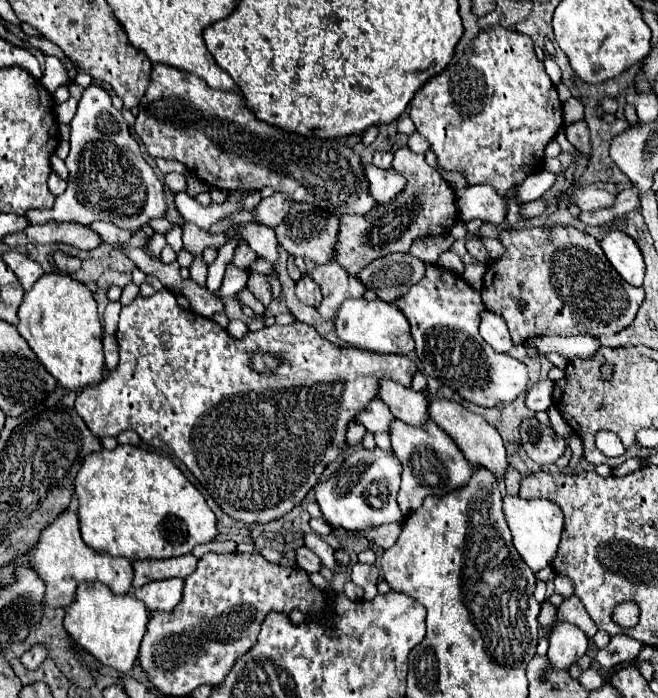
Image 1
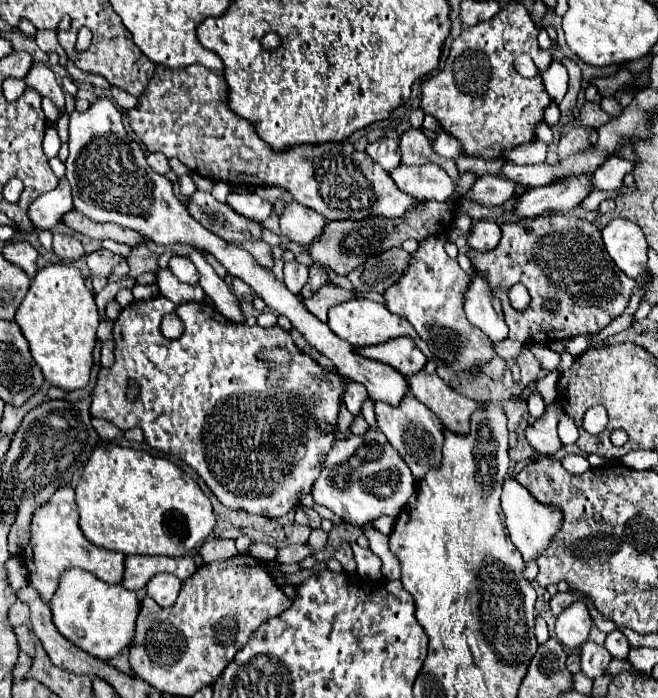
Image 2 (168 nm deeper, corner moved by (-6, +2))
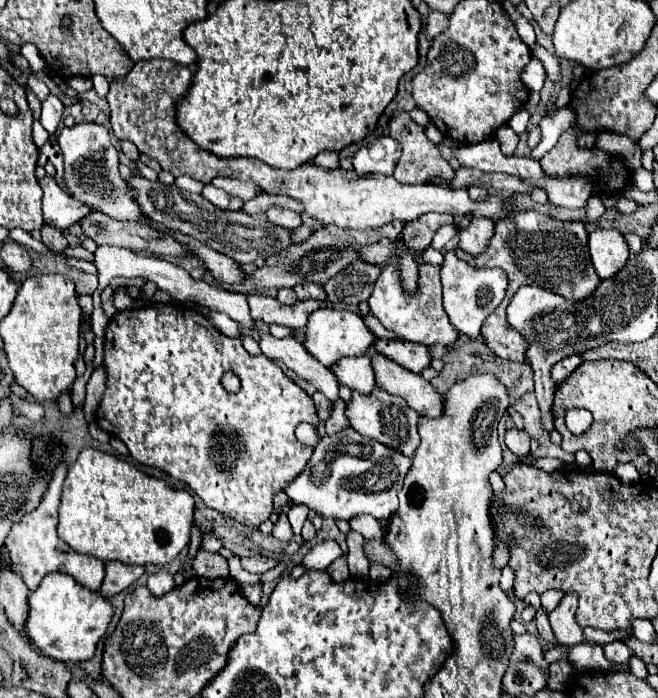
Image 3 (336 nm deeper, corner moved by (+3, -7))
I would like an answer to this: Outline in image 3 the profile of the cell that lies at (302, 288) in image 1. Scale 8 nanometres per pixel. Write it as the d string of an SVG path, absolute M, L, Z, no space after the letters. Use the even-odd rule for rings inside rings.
M304 283L304 285L294 287L294 291L296 291L296 295L298 295L300 301L304 301L304 299L326 301L326 291L324 291L324 287L318 285L318 283Z

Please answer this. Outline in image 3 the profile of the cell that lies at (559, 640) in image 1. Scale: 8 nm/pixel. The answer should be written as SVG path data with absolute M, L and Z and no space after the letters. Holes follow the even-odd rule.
M566 593L562 597L560 605L552 613L548 613L552 631L554 631L554 635L556 635L556 639L558 639L560 645L574 647L574 645L586 641L582 629L576 623L576 617L574 617L576 609L578 609L578 595Z

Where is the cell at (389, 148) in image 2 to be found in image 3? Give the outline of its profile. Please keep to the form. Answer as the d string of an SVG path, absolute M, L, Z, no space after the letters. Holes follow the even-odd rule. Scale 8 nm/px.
M382 135L374 139L372 143L364 145L354 157L352 165L358 175L372 175L372 173L382 173L382 175L392 175L398 159L400 159L402 147L396 139L390 135Z

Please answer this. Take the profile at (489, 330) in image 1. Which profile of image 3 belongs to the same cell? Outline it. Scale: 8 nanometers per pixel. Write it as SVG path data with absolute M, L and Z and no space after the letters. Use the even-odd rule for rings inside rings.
M454 251L444 253L444 263L440 265L440 281L442 281L442 295L444 295L444 309L450 317L450 323L458 333L478 337L484 319L494 311L506 291L506 273L502 269L478 269L462 259L456 257Z

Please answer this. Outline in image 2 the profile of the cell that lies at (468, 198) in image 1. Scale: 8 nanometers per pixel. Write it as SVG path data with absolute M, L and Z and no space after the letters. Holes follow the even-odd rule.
M481 176L471 190L467 190L467 200L481 206L503 206L509 198L517 194L517 188L511 180L499 176Z

